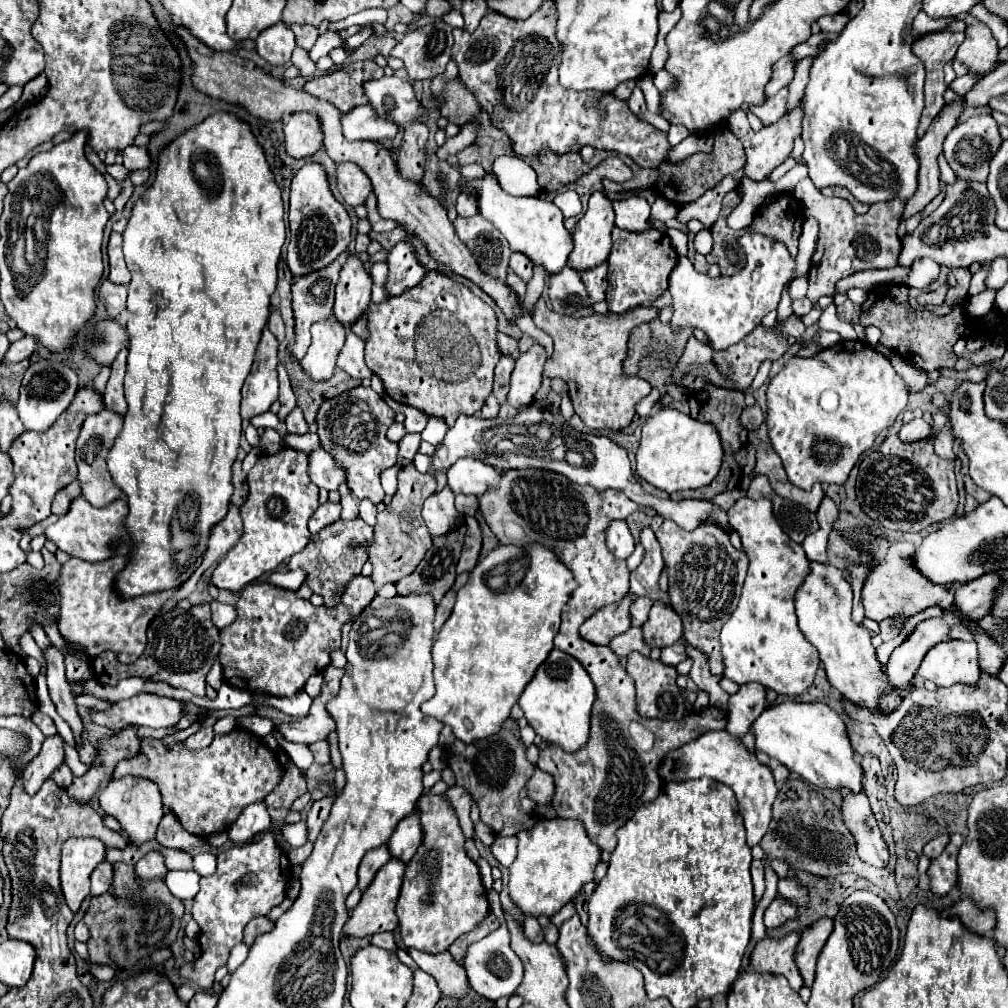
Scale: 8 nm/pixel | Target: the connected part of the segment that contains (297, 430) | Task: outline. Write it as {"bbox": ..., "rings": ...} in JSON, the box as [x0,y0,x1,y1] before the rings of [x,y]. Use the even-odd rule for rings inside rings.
{"bbox":[287,408,307,434],"rings":[[[295,408],[289,416],[287,416],[287,434],[307,434],[307,422],[303,418],[301,408]]]}

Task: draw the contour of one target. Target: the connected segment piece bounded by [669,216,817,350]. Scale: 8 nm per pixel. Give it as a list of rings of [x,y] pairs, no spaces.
[[[805,216],[797,258],[791,258],[781,242],[751,232],[745,232],[739,240],[739,246],[745,254],[745,266],[733,276],[709,278],[707,274],[699,274],[689,262],[689,258],[679,258],[669,278],[669,292],[673,296],[675,310],[671,326],[701,328],[707,334],[707,340],[715,346],[715,350],[723,350],[737,344],[757,324],[761,324],[763,316],[767,316],[771,310],[777,308],[785,282],[809,272],[815,244],[817,244],[817,220]]]

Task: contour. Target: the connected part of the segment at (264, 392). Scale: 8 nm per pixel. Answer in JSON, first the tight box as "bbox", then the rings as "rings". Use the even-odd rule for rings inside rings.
{"bbox":[241,328,277,420],"rings":[[[263,328],[253,370],[247,378],[247,388],[243,390],[241,418],[251,420],[253,416],[267,412],[277,400],[277,390],[277,338],[269,332],[269,328]]]}

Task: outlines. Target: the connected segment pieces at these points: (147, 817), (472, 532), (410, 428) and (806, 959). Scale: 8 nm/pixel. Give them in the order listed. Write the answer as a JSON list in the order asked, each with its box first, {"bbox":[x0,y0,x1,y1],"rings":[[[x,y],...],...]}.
[{"bbox":[99,776,163,844],"rings":[[[123,776],[123,780],[111,780],[105,790],[99,794],[99,804],[105,814],[113,816],[119,820],[123,832],[131,836],[133,844],[143,844],[145,840],[153,840],[157,826],[163,818],[163,804],[161,804],[161,794],[157,792],[157,786],[149,780],[141,780],[135,776]]]},{"bbox":[457,518,481,574],"rings":[[[465,518],[465,542],[463,542],[463,550],[461,550],[461,558],[457,562],[457,574],[463,572],[471,572],[473,564],[477,564],[479,558],[479,550],[481,550],[481,530],[475,518]]]},{"bbox":[384,394,427,432],"rings":[[[387,394],[384,395],[385,402],[395,411],[395,412],[403,412],[407,418],[405,418],[405,430],[407,432],[421,432],[423,428],[425,428],[425,424],[427,424],[427,416],[421,412],[421,410],[417,410],[417,408],[411,408],[411,406],[407,406],[406,404],[401,404],[393,400]]]},{"bbox":[795,918,833,986],"rings":[[[821,918],[817,924],[813,924],[811,928],[807,928],[801,934],[801,942],[799,942],[797,952],[795,952],[795,962],[797,962],[799,974],[803,976],[805,986],[813,984],[817,956],[819,956],[821,948],[825,946],[831,932],[833,932],[833,920]]]}]

